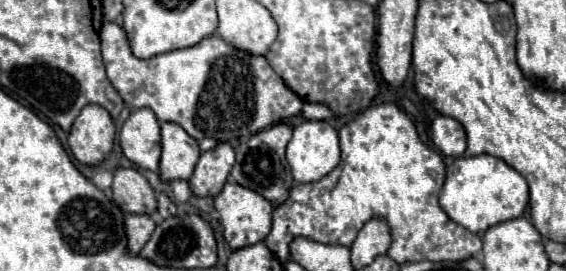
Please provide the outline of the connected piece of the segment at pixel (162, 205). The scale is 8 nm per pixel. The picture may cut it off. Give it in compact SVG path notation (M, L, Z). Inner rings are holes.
M159 193L159 197L157 197L157 213L163 217L163 219L167 219L167 217L173 217L175 215L175 203L165 195L165 193Z

